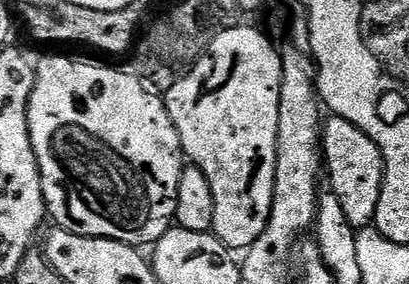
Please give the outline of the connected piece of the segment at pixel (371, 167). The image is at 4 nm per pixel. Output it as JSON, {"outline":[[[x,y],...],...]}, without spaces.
{"outline":[[[339,116],[323,119],[322,131],[323,163],[332,174],[336,186],[336,198],[346,208],[350,224],[357,228],[368,228],[376,221],[376,209],[380,199],[380,182],[384,179],[384,162],[370,144],[370,140],[353,122]]]}

